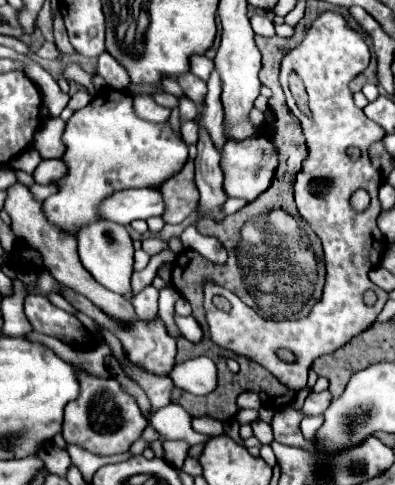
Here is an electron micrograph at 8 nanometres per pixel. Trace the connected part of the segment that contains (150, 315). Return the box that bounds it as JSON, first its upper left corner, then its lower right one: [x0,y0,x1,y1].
[132,286,158,322]

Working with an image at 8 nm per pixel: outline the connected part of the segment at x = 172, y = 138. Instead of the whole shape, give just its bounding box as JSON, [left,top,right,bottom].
[42,88,188,236]

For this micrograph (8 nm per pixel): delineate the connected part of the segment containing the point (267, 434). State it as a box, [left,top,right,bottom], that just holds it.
[252,420,274,444]

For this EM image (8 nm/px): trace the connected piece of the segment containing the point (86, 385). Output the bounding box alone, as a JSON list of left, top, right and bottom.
[62,370,148,456]

